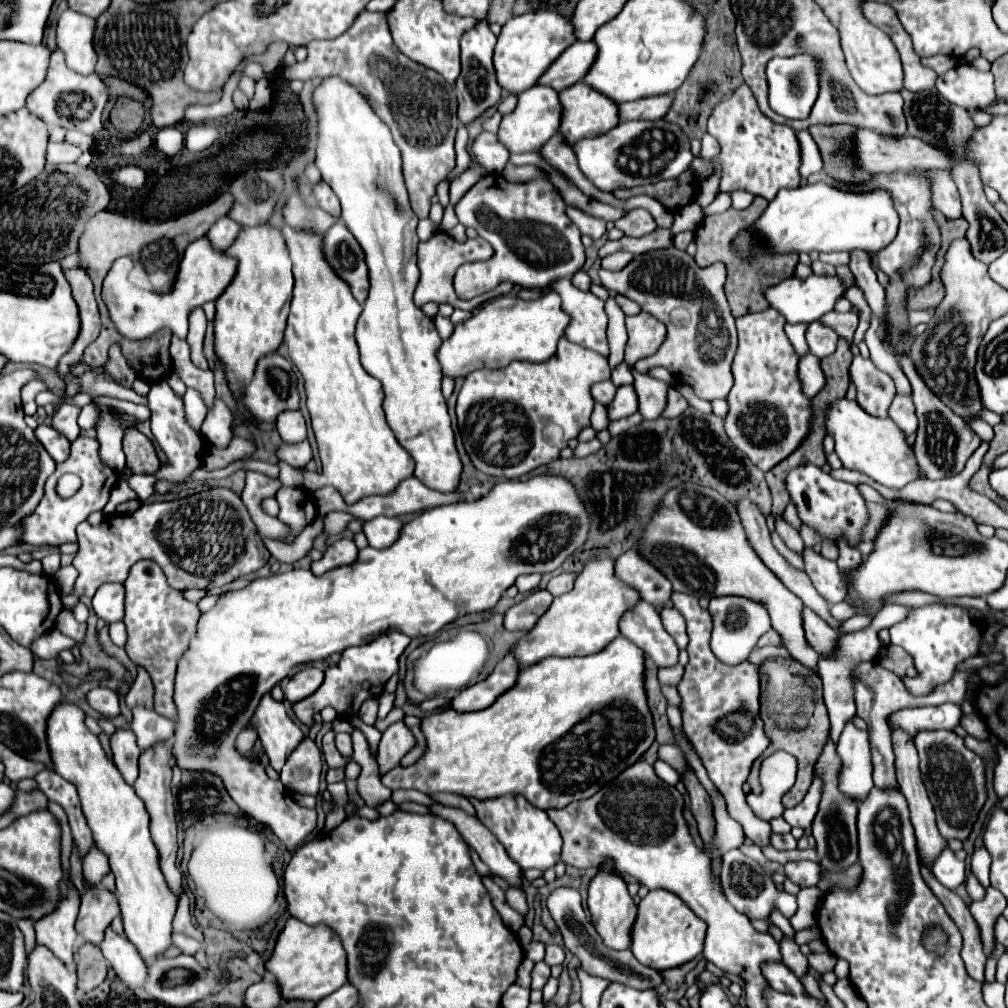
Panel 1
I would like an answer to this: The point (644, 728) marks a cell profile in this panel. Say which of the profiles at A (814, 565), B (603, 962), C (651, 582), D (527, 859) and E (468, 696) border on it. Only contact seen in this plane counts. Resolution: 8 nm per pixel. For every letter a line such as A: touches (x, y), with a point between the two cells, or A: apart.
A: apart
B: apart
C: apart
D: touches (511, 794)
E: touches (489, 704)

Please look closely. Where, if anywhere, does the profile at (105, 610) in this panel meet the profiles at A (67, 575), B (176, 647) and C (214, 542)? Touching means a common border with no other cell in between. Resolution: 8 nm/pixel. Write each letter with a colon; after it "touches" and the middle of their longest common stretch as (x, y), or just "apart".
A: apart
B: touches (124, 601)
C: touches (104, 583)

